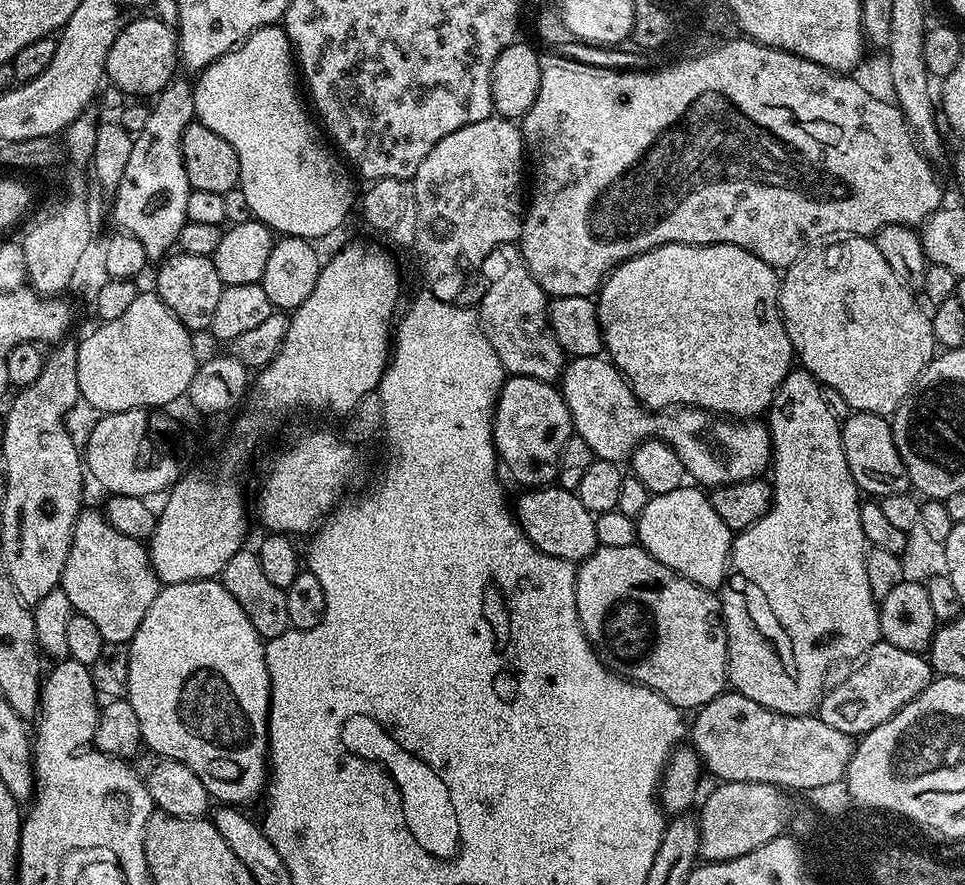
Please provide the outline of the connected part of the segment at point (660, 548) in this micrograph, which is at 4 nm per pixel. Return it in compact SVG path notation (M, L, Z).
M685 486L670 490L670 494L652 496L636 520L636 535L640 547L662 566L703 588L723 589L734 533L718 518L711 499L699 487Z

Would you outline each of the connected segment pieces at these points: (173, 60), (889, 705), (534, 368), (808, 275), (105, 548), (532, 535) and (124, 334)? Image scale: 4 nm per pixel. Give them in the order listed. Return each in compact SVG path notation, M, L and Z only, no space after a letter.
M145 14L137 19L131 20L125 28L120 31L118 38L114 42L114 46L110 46L110 54L106 58L106 66L104 67L107 79L113 80L118 87L124 92L129 92L129 97L140 98L143 92L152 92L158 94L167 84L171 84L177 75L176 64L181 63L178 51L178 36L174 31L173 25L164 24L163 21L157 19L155 15Z
M883 642L875 644L856 666L841 684L833 688L831 685L825 691L818 709L819 718L826 726L834 726L834 730L842 730L842 734L853 738L882 726L882 722L898 714L902 706L918 698L934 679L934 669L921 653L898 650L898 646Z
M515 262L500 277L489 283L478 305L480 325L488 339L488 347L498 354L508 376L525 376L549 382L561 379L566 353L558 346L558 338L548 321L547 292L534 282L523 263Z
M844 234L839 238L832 238L824 243L816 242L811 246L805 247L804 253L796 261L788 265L787 268L783 269L782 279L780 280L780 317L784 320L786 334L792 343L795 359L799 361L804 371L809 372L811 376L815 376L824 388L838 390L838 394L842 394L842 398L846 398L846 402L853 410L869 412L870 414L888 418L900 409L900 403L907 396L913 395L917 378L924 373L924 368L938 352L938 345L932 333L932 322L929 313L927 311L923 312L916 305L916 300L911 295L915 296L908 285L896 277L894 270L890 270L890 265L887 264L886 258L882 258L882 254L878 254L878 246L875 239L867 236Z
M81 511L74 526L70 554L60 575L60 588L77 613L98 626L105 645L124 646L131 642L161 587L145 541L130 538L130 534L122 534L122 530L110 526L103 511Z
M541 486L535 490L524 490L514 500L514 515L520 529L528 535L530 542L554 558L579 562L596 551L596 516L582 506L575 492L559 486Z
M141 291L134 298L134 302L118 318L106 321L99 325L84 341L76 344L78 354L78 390L80 399L86 405L97 408L97 413L107 414L147 408L149 410L167 409L167 404L172 404L176 399L183 397L190 386L190 378L194 378L198 355L192 345L193 333L189 332L182 322L162 302L155 291Z

